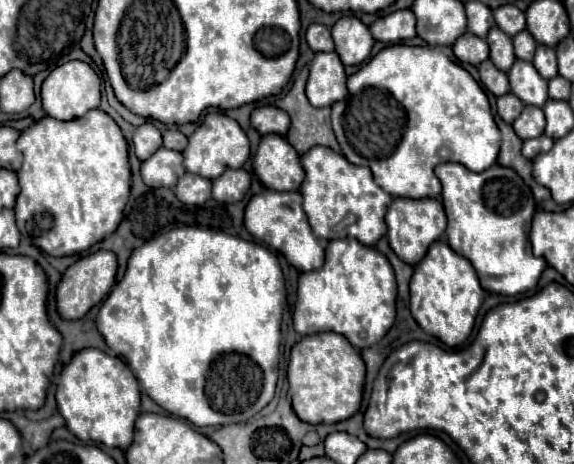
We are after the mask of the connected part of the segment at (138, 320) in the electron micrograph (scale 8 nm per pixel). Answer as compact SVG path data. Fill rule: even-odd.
M180 227L180 229L172 229L164 235L160 235L132 251L128 269L126 269L122 281L116 283L116 287L112 289L110 299L104 301L96 323L98 323L100 333L106 339L108 347L130 363L142 391L150 399L154 399L164 411L168 411L174 417L188 419L190 423L194 423L198 427L226 425L226 423L248 421L262 407L266 407L270 403L270 399L274 397L274 389L276 389L276 381L278 381L278 357L280 357L280 339L282 339L280 325L282 325L282 303L284 301L286 301L284 275L282 275L276 255L268 247L252 243L252 241L244 241L240 237L232 237L222 231L210 231L210 229L200 229L200 227Z

